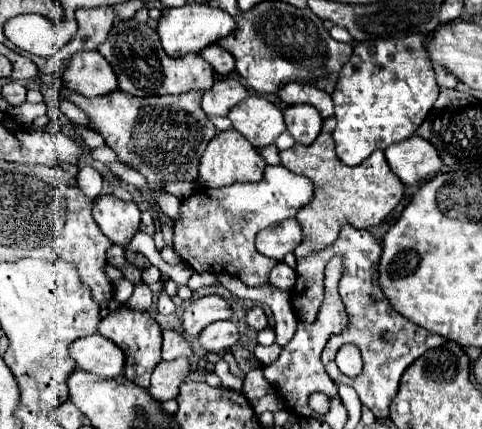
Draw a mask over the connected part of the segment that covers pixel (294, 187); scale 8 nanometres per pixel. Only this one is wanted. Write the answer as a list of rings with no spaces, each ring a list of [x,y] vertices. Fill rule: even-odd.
[[[267,166],[265,176],[257,184],[237,184],[221,190],[199,190],[195,196],[183,200],[181,218],[175,222],[175,252],[181,256],[185,264],[189,264],[195,272],[211,272],[211,274],[233,274],[241,278],[247,286],[261,286],[269,282],[269,270],[277,264],[275,260],[255,252],[255,236],[259,230],[279,224],[287,218],[293,218],[303,206],[307,206],[313,198],[313,182],[307,176],[297,176],[285,166]]]

